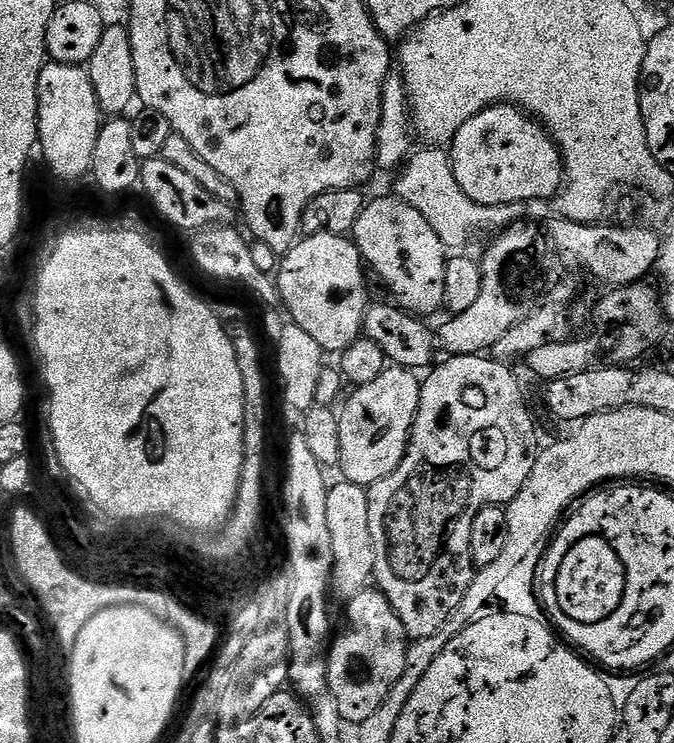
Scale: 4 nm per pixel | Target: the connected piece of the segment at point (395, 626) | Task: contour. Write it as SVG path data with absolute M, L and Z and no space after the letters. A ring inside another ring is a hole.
M365 590L358 593L353 600L347 601L348 617L344 620L344 629L335 633L332 647L328 653L328 677L330 690L334 690L334 698L338 702L338 714L342 714L345 725L358 726L386 702L390 690L394 690L394 682L402 678L402 670L406 670L406 654L410 643L404 635L404 627L394 614L390 602L379 590Z

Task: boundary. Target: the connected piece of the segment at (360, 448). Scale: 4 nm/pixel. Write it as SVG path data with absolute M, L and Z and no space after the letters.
M388 366L374 382L355 389L353 396L343 401L344 409L338 412L342 446L338 468L344 471L343 479L371 486L398 470L408 449L408 437L412 435L421 383L421 377L413 369Z

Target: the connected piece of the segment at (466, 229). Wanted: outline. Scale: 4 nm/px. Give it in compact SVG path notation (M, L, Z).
M440 148L413 151L398 175L395 195L402 202L414 206L414 210L418 210L418 214L430 222L430 227L434 229L434 234L438 234L445 249L467 249L464 247L471 242L475 228L501 227L499 211L480 207L470 198L470 194L466 194L466 190L462 190L462 186L458 186L458 178L454 178L452 169L452 157L445 149L444 152Z

